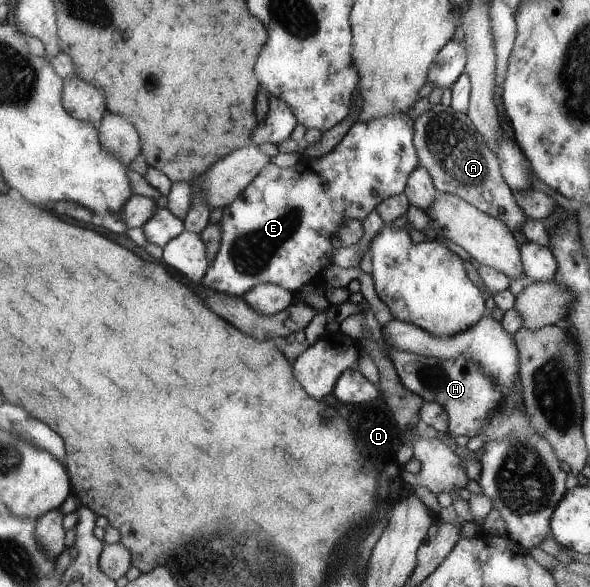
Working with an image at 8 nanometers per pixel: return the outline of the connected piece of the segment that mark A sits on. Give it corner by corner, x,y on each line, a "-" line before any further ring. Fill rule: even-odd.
438,103
413,121
413,131
419,166
430,173
438,192
460,197
479,211
499,218
512,232
522,230
527,216
503,179
497,154
486,146
467,114

